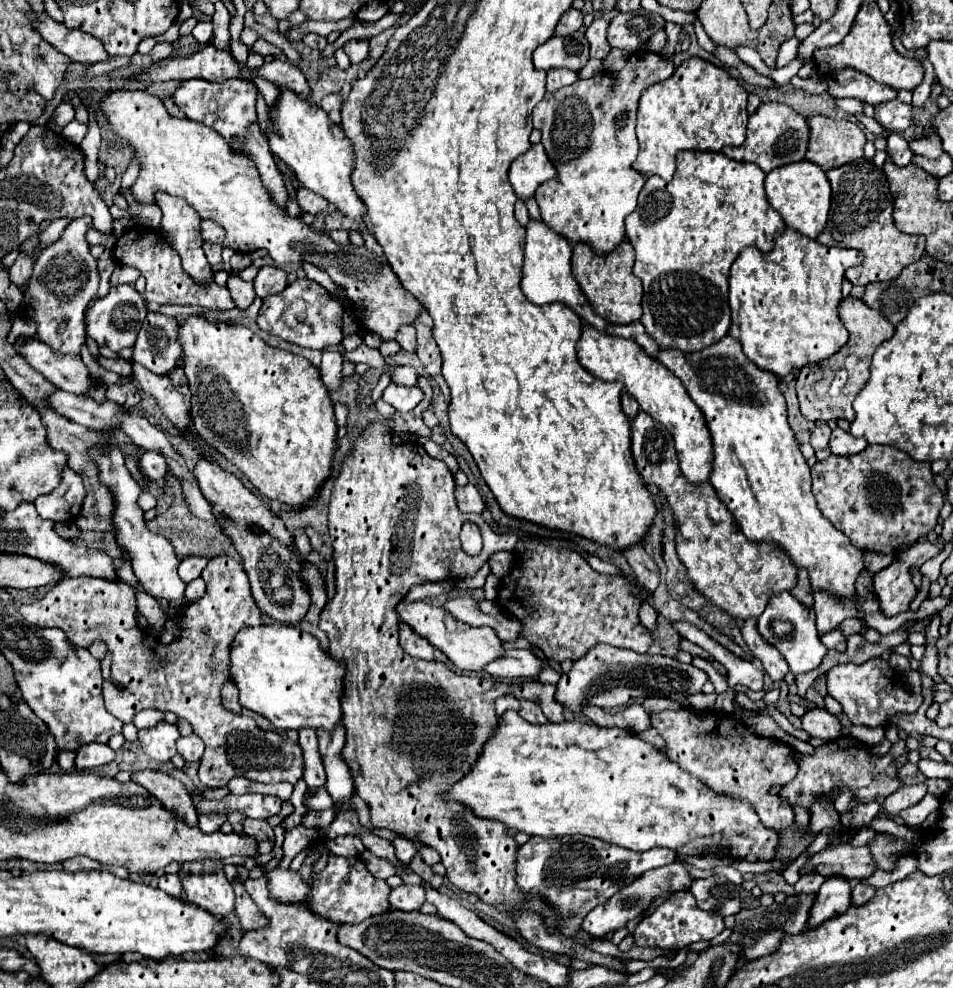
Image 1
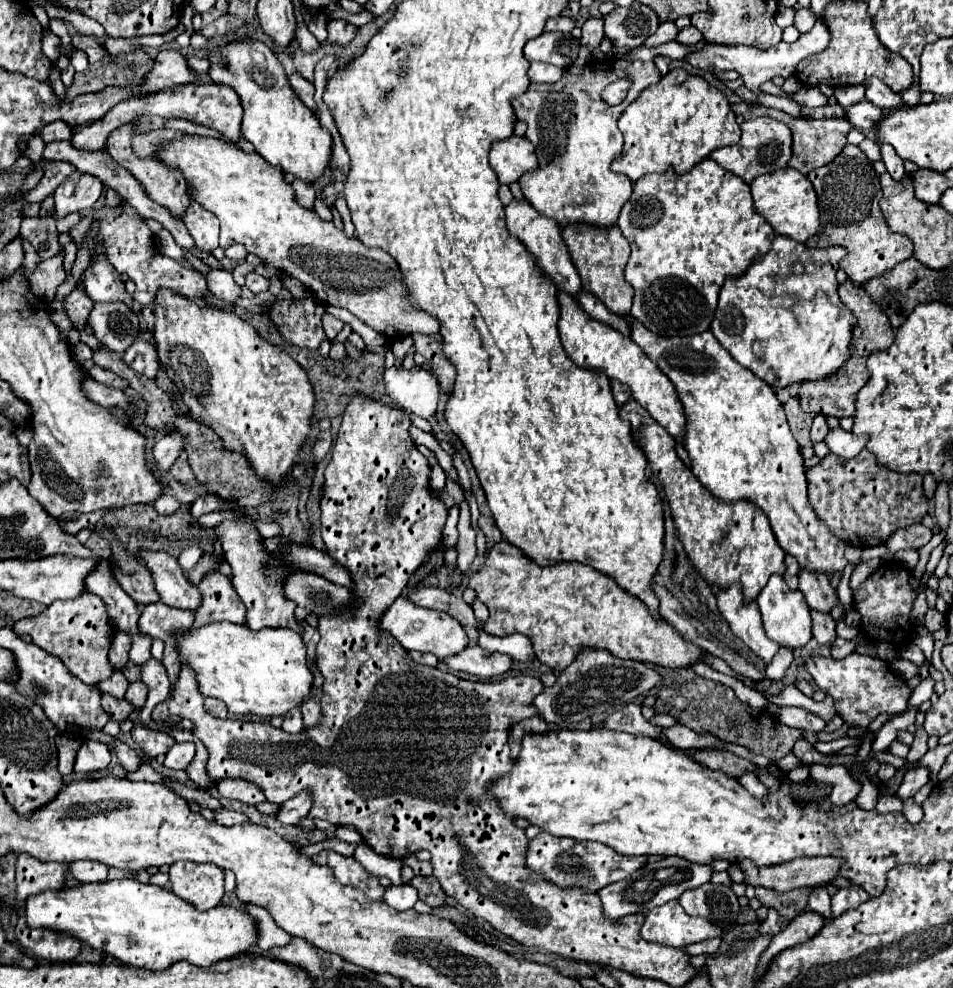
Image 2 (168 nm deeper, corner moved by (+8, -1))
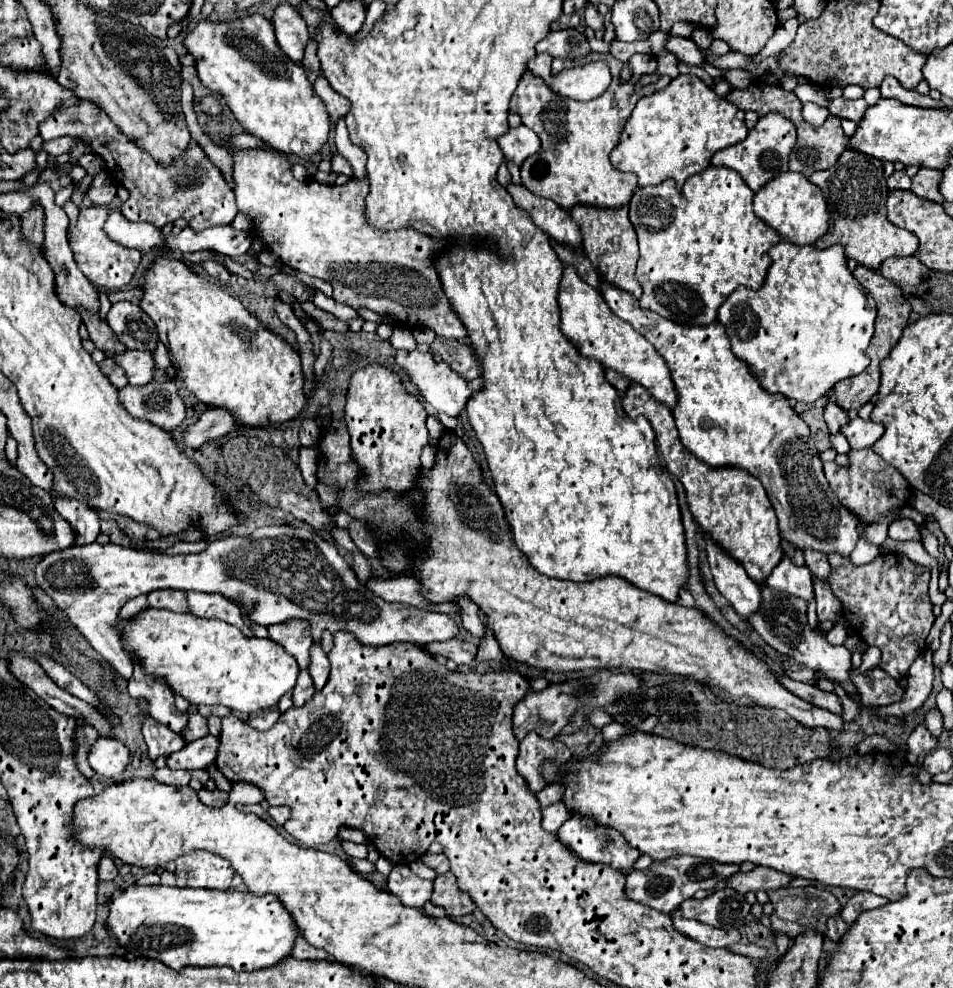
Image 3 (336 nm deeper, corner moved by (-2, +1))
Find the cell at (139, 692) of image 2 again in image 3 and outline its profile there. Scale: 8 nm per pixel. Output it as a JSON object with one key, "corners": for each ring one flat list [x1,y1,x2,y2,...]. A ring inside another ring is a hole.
{"corners":[[139,700,139,702,141,702,141,708,145,712,145,716,143,716,143,738,149,746,149,758,155,760,163,754,169,756,169,754,181,750,185,746,183,736,179,736,177,732,171,732,167,726,153,720,147,712,147,700]]}

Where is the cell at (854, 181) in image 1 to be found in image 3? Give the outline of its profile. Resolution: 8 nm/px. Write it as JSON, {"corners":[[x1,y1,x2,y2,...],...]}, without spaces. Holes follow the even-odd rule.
{"corners":[[847,148,835,166,815,172,809,178,823,190,827,210,829,210,829,232,821,236,815,244,817,248,827,248,831,244,845,246,845,256,857,260,869,270,877,270,883,260,891,256,913,256,917,254,919,240,913,232,897,228,887,220,887,196,889,188,883,176,883,162,875,160,863,152]]}

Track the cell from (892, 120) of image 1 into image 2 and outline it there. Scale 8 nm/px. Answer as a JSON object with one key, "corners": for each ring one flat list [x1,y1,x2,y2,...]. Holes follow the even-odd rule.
{"corners":[[861,100,859,104,853,104,849,108,845,108,845,120,849,120,855,128,861,130,871,130,875,126,875,122,879,122,883,110,875,108,869,100]]}

